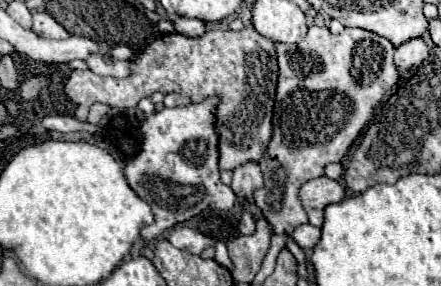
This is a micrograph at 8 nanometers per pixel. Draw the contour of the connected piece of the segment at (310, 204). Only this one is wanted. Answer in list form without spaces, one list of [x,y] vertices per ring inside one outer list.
[[[320,176],[320,178],[314,178],[314,180],[306,182],[300,188],[298,196],[300,196],[302,208],[308,214],[308,222],[312,226],[318,226],[320,228],[322,226],[320,216],[324,214],[324,208],[328,204],[340,202],[346,196],[346,192],[344,192],[344,188],[336,180],[330,180],[326,176]]]

